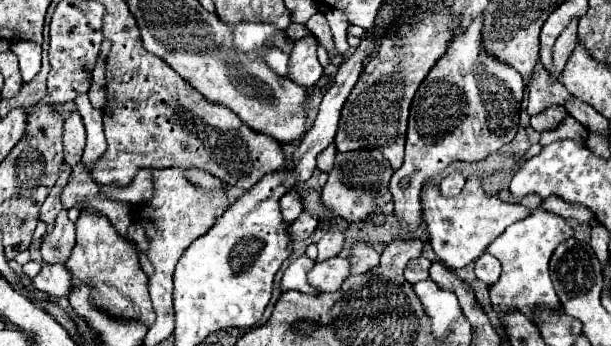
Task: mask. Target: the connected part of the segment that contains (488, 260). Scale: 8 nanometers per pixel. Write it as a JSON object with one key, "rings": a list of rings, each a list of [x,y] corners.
{"rings":[[[484,252],[484,254],[476,260],[476,278],[482,280],[484,284],[492,286],[492,284],[500,278],[500,272],[502,272],[500,262],[498,262],[492,254]]]}

